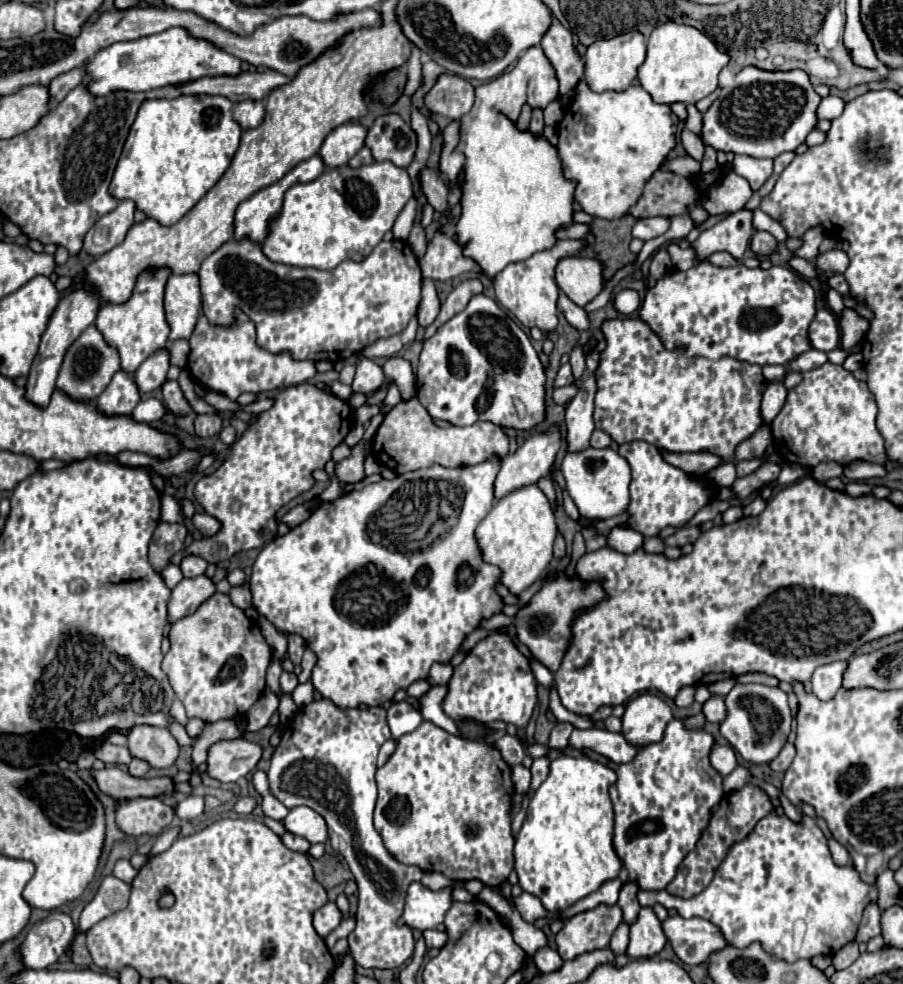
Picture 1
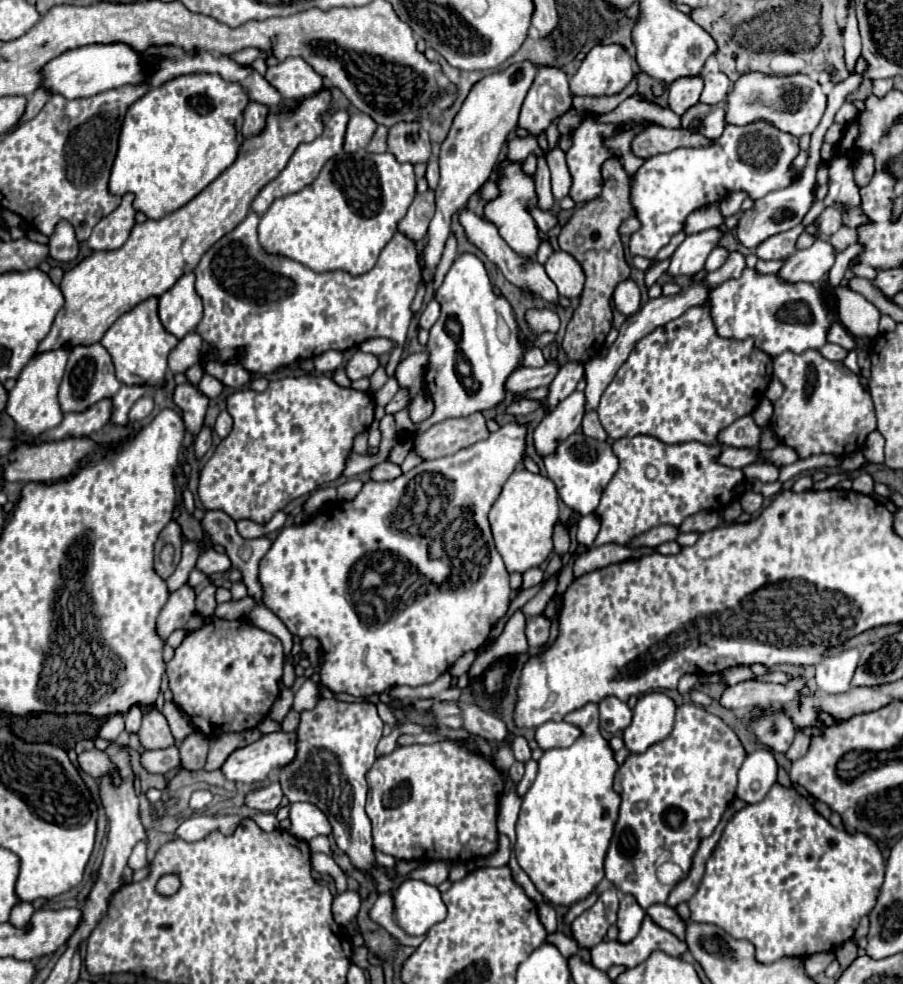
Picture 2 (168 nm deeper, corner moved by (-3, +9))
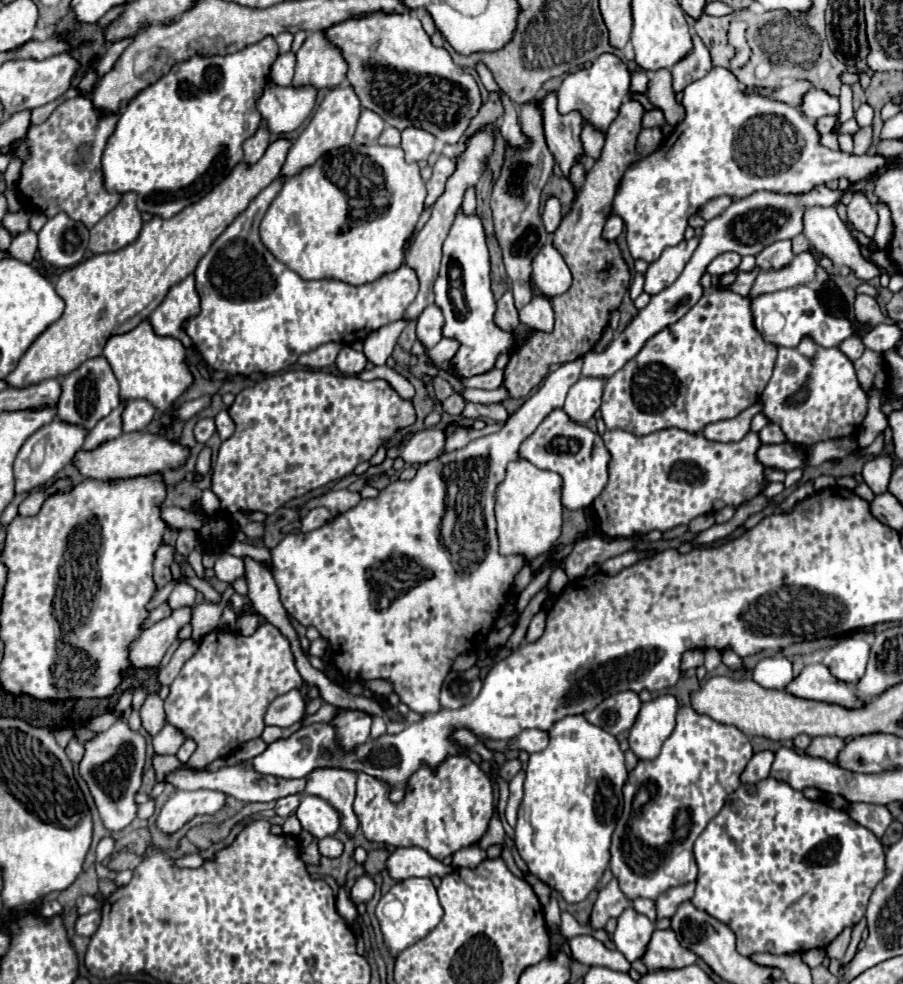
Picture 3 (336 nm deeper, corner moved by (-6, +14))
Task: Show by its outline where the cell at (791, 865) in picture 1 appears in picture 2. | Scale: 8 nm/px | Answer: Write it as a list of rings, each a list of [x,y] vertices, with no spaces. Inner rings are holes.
[[[773,785],[767,793],[767,797],[761,801],[761,803],[755,803],[755,805],[747,805],[745,809],[737,811],[733,815],[733,819],[727,823],[713,855],[709,857],[707,861],[707,871],[699,883],[699,889],[697,893],[689,899],[689,907],[691,907],[691,921],[697,921],[697,923],[713,923],[717,927],[721,927],[725,933],[729,933],[731,937],[735,939],[747,939],[755,945],[757,953],[757,961],[761,963],[773,963],[785,955],[795,955],[795,957],[807,957],[807,955],[813,955],[813,953],[819,953],[819,951],[833,951],[837,949],[839,945],[843,945],[847,939],[851,939],[859,927],[859,921],[861,917],[869,915],[873,905],[877,903],[877,897],[879,897],[879,891],[881,891],[881,885],[883,885],[883,875],[885,875],[885,861],[881,857],[881,851],[879,851],[879,845],[865,833],[847,833],[845,829],[837,829],[833,827],[825,817],[821,817],[811,805],[809,801],[793,787],[781,787],[781,785]]]

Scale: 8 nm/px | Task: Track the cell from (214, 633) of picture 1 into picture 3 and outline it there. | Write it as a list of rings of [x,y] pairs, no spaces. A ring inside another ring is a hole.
[[[268,624],[252,636],[214,630],[200,642],[198,652],[182,666],[164,700],[166,724],[192,738],[198,748],[188,760],[190,768],[204,770],[212,760],[226,756],[240,744],[260,738],[264,730],[264,708],[278,696],[300,690],[304,684],[296,670],[290,642]]]

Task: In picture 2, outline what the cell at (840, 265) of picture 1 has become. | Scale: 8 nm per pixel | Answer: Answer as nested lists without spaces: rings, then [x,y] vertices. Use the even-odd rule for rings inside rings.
[[[815,239],[809,249],[797,249],[787,263],[781,267],[779,275],[787,281],[819,281],[835,263],[835,247],[825,239]]]

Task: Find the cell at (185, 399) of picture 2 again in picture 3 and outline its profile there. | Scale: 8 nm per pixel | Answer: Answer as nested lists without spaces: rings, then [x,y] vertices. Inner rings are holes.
[[[202,418],[202,420],[198,420],[198,424],[196,424],[196,428],[194,428],[194,434],[196,434],[196,440],[198,442],[208,442],[210,440],[210,436],[216,432],[216,426],[214,426],[214,420],[210,420],[210,418]]]

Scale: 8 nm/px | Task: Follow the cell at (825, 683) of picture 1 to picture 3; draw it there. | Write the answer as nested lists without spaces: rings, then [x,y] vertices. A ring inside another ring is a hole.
[[[852,634],[834,644],[832,648],[828,648],[822,664],[836,678],[856,684],[866,672],[868,656],[870,656],[870,644],[864,640],[864,636]]]

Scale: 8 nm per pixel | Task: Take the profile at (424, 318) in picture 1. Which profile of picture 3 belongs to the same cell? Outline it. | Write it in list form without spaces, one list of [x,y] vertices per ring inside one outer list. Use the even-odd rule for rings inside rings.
[[[436,304],[428,306],[416,320],[416,338],[424,344],[426,350],[436,346],[442,340],[442,326],[444,326],[444,316]]]

